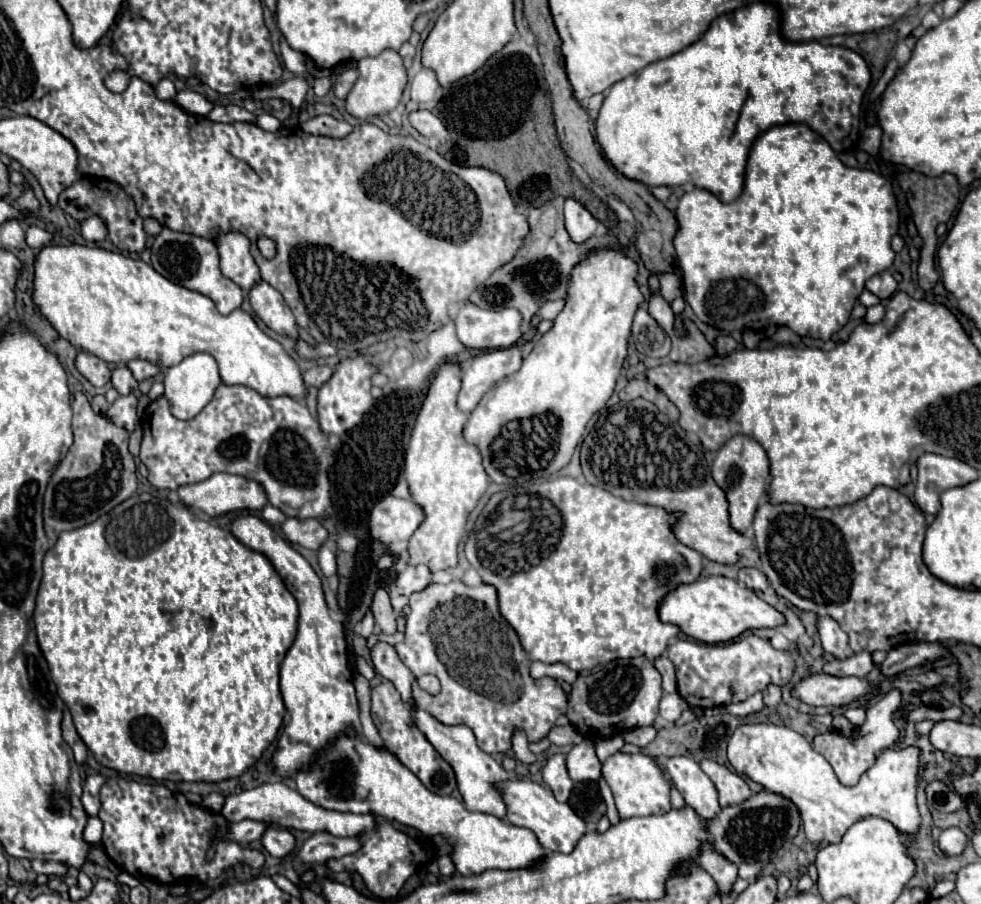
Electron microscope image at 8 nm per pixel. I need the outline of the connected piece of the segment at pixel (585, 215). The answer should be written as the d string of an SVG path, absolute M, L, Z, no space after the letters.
M575 198L565 200L565 226L575 242L585 242L597 232L597 220Z

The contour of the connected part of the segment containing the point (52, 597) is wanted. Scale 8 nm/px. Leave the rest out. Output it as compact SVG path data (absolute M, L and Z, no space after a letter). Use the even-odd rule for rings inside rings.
M139 494L137 498L127 498L93 524L61 532L43 560L43 580L33 620L38 644L49 664L53 682L57 684L57 692L71 714L75 712L75 728L81 740L93 752L97 762L107 768L155 780L221 782L241 776L249 766L253 766L261 758L263 750L275 740L283 724L285 704L279 692L279 664L297 632L297 600L285 588L267 556L243 546L229 530L207 520L199 520L185 506L175 506L165 498L159 500L149 494ZM135 506L139 506L141 516L137 528Z

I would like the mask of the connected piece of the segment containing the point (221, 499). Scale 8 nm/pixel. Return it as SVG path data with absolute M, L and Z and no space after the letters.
M225 472L213 474L207 480L197 482L197 484L179 486L177 494L179 494L181 502L185 502L189 508L199 510L207 516L221 516L221 514L227 514L233 510L259 512L267 504L267 492L263 492L263 484L259 484L257 480L247 480L245 476L231 476Z

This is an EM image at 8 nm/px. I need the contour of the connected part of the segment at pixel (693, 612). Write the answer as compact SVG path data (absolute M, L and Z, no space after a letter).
M709 576L699 578L693 584L681 584L659 606L659 618L663 622L677 624L685 634L707 642L707 644L721 644L741 636L745 630L759 630L759 628L775 628L785 624L785 616L761 600L753 590L745 588L743 584L729 580L725 576Z

